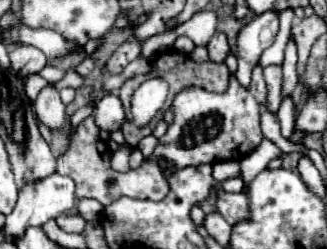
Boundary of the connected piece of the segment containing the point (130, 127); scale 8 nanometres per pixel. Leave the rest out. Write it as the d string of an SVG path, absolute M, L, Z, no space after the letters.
M126 120L124 122L124 126L122 126L122 132L124 132L124 136L126 136L126 142L130 144L130 146L138 146L138 140L140 138L144 138L144 136L148 136L150 134L150 126L148 128L138 128L134 122L130 122L130 120Z

